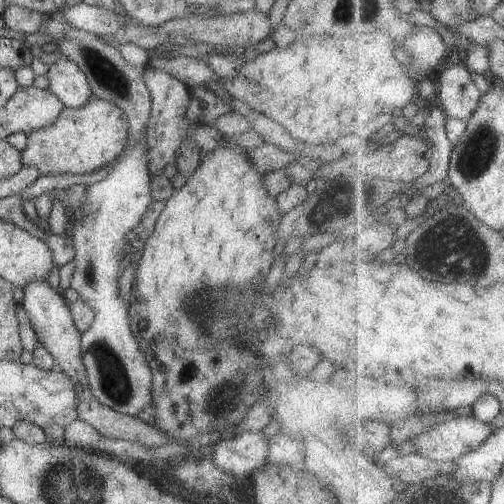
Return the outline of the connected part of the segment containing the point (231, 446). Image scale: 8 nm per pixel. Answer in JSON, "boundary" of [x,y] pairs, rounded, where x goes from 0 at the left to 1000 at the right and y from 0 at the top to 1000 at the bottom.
{"boundary":[[[520,855],[431,871],[427,883],[419,913],[456,942],[496,944],[532,919],[532,867]]]}

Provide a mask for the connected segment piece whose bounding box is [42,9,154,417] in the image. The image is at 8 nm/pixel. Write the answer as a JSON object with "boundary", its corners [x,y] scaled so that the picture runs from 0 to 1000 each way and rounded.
{"boundary":[[[115,18],[103,24],[103,28],[87,34],[87,52],[83,56],[87,63],[95,63],[91,71],[107,83],[109,95],[117,97],[127,111],[135,111],[157,135],[167,143],[167,149],[173,153],[175,163],[179,163],[179,175],[183,175],[185,188],[194,190],[194,194],[202,198],[210,198],[210,202],[222,202],[226,210],[234,210],[234,216],[242,218],[242,226],[246,226],[246,234],[250,234],[250,246],[254,246],[254,278],[250,278],[250,292],[246,300],[234,310],[230,317],[230,325],[226,325],[226,333],[218,333],[218,345],[214,349],[206,349],[206,357],[194,357],[194,361],[187,361],[187,365],[175,367],[175,377],[171,377],[171,397],[167,397],[167,405],[159,409],[159,417],[163,419],[163,435],[149,437],[147,456],[143,456],[143,474],[145,474],[145,492],[149,498],[151,508],[147,508],[147,544],[143,544],[141,556],[141,571],[147,573],[157,587],[159,595],[167,595],[167,603],[175,603],[175,609],[187,615],[187,635],[183,635],[183,643],[179,643],[179,653],[173,653],[171,659],[161,663],[161,690],[163,690],[163,712],[167,718],[167,728],[171,730],[175,752],[179,754],[179,774],[185,780],[185,788],[188,788],[200,802],[222,810],[222,813],[230,813],[230,817],[242,823],[256,823],[268,827],[274,817],[286,815],[290,810],[302,808],[302,742],[298,734],[298,726],[294,726],[290,718],[290,710],[282,698],[278,698],[278,690],[274,687],[274,679],[270,679],[266,667],[260,659],[258,649],[258,607],[256,599],[238,587],[236,579],[236,554],[240,548],[240,522],[254,502],[252,496],[246,496],[250,490],[250,474],[254,472],[254,464],[258,458],[266,456],[270,450],[280,450],[286,427],[290,425],[298,405],[306,401],[306,393],[302,393],[302,373],[298,373],[298,361],[302,361],[302,341],[298,341],[298,333],[294,333],[294,310],[290,310],[290,302],[296,300],[294,292],[294,274],[292,274],[292,250],[302,222],[302,190],[290,173],[286,163],[286,135],[268,135],[246,115],[240,111],[240,105],[232,95],[224,91],[214,91],[202,73],[194,69],[187,69],[179,63],[167,63],[167,60],[155,60],[155,56],[147,56],[147,52],[135,52],[135,44],[127,40],[127,32],[123,32],[123,20]]]}

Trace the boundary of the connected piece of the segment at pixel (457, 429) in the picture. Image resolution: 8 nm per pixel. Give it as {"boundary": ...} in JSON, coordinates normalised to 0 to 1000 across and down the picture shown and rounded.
{"boundary":[[[942,825],[911,827],[843,853],[817,877],[825,883],[825,897],[845,909],[901,917],[952,889],[988,853],[980,841],[960,839]]]}

